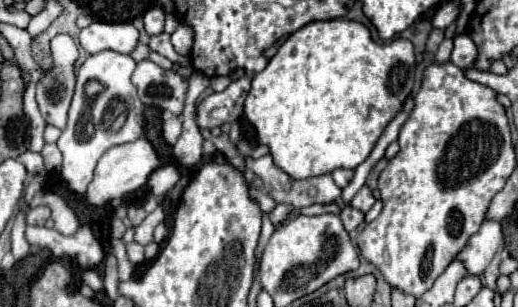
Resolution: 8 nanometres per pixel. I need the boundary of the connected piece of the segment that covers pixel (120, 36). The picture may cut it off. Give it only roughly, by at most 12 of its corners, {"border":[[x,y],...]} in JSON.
{"border":[[92,22],[80,32],[88,54],[130,54],[138,30],[130,22]]}

